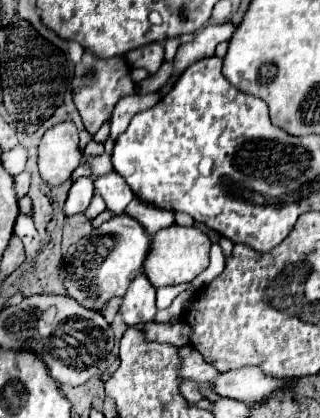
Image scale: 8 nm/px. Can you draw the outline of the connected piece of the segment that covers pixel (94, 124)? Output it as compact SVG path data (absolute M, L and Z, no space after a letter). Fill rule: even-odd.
M85 52L83 60L75 66L75 74L71 80L73 102L75 102L75 108L77 108L83 124L85 124L85 130L89 134L95 134L101 128L101 124L111 118L111 112L121 98L135 94L135 84L131 80L129 72L131 70L129 70L125 58L115 56L109 60L101 60L91 52ZM125 76L127 76L127 86L125 86Z

